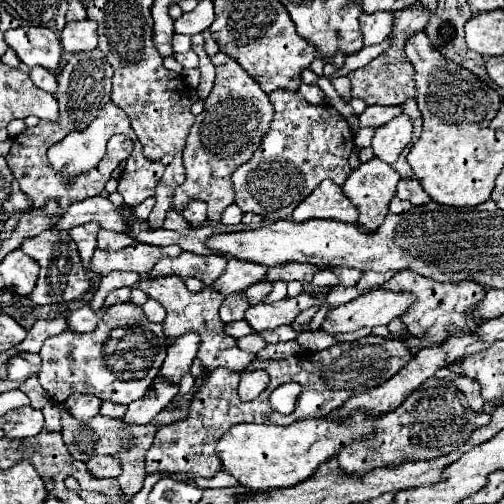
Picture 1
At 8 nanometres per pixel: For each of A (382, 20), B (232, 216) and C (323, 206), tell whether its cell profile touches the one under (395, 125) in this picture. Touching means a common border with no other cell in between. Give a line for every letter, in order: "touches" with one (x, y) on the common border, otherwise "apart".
A: apart
B: apart
C: apart

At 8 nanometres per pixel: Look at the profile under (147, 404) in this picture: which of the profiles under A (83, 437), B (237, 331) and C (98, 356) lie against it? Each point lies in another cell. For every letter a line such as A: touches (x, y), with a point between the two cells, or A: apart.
A: touches (145, 423)
B: apart
C: touches (147, 391)

